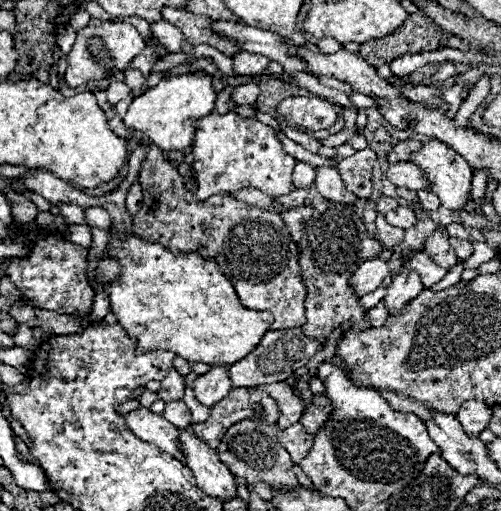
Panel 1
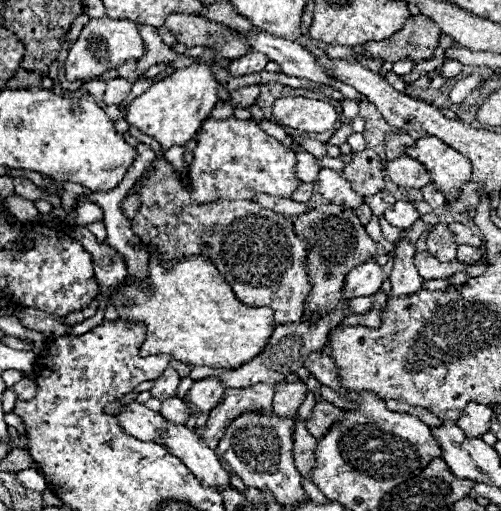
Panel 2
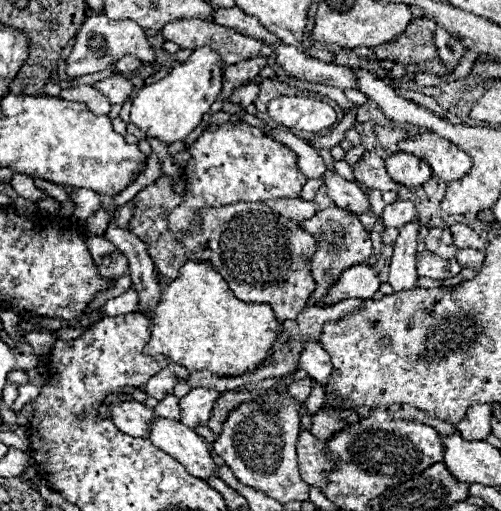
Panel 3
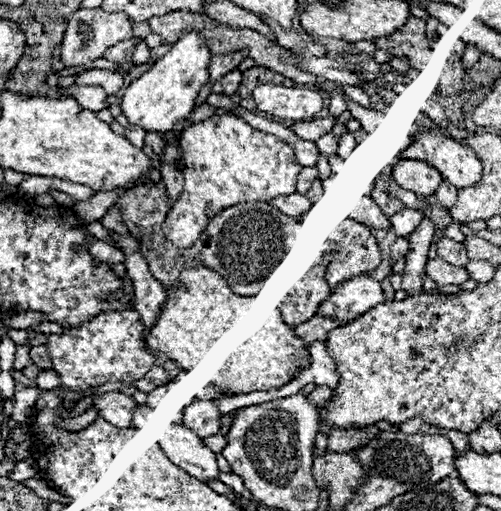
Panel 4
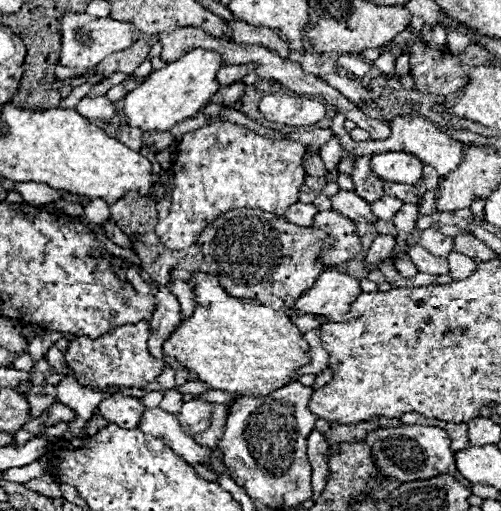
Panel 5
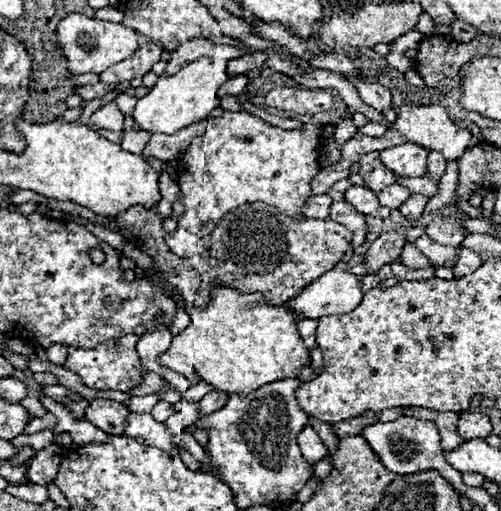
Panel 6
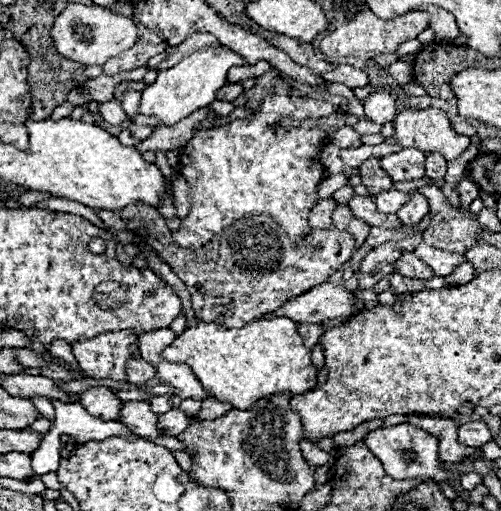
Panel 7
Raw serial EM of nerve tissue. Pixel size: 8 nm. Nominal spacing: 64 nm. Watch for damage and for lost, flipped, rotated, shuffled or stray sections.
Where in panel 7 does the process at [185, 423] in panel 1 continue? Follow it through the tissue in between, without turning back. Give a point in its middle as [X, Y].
[161, 405]

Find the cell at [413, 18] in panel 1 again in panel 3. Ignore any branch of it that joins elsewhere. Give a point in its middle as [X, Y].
[416, 47]

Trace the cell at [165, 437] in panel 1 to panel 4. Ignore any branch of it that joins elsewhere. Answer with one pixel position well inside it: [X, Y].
[118, 409]

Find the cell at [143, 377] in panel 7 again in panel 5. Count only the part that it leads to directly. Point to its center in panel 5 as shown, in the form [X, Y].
[167, 381]

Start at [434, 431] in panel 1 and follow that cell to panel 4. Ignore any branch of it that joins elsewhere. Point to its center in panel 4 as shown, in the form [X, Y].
[488, 473]

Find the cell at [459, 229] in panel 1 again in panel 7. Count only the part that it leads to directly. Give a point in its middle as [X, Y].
[483, 258]

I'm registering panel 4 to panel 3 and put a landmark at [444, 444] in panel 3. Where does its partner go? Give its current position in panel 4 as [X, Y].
[455, 453]

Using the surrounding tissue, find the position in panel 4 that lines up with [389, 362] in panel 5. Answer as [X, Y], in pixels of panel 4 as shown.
[391, 370]

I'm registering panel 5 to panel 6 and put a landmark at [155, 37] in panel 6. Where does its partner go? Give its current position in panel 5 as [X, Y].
[148, 29]

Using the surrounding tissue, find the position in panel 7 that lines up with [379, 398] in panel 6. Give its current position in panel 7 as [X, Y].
[378, 406]

